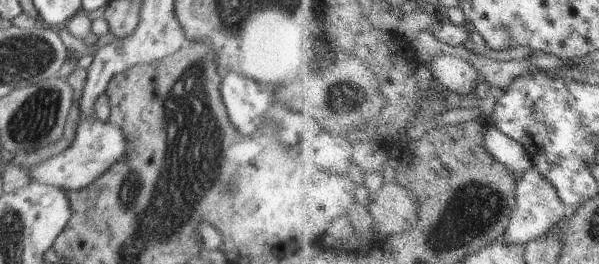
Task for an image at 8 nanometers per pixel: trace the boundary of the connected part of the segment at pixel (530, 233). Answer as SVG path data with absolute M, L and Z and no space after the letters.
M535 167L521 176L518 187L518 201L518 207L512 217L511 225L496 242L529 245L542 235L546 235L569 212L569 208L562 202L558 194L557 188L552 186L547 178L541 175L539 169L535 169Z

